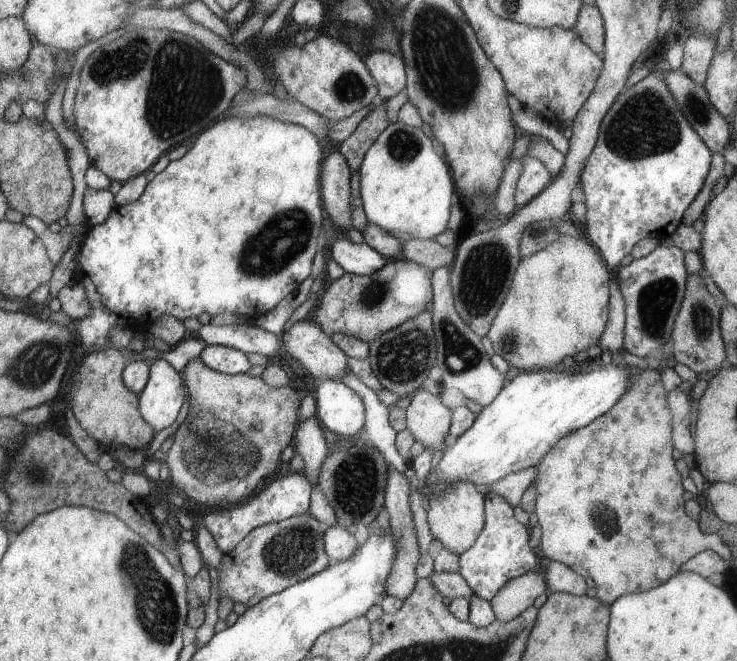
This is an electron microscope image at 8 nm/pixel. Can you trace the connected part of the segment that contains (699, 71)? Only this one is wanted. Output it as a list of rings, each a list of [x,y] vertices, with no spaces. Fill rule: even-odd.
[[[705,35],[689,36],[683,43],[683,63],[680,70],[699,85],[706,82],[716,43],[716,39]]]

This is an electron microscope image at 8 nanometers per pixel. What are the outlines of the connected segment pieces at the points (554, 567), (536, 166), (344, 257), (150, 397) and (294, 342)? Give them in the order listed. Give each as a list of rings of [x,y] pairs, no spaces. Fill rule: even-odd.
[[[550,561],[545,568],[547,588],[549,592],[563,592],[575,595],[584,595],[586,579],[575,570],[560,561]]]
[[[524,156],[521,177],[517,182],[515,201],[519,207],[531,202],[542,191],[546,190],[552,183],[552,172],[550,172],[541,160]]]
[[[337,240],[331,249],[332,256],[346,273],[369,275],[380,270],[387,262],[365,242],[352,243],[349,240]]]
[[[163,358],[156,359],[150,380],[139,394],[139,408],[155,432],[174,424],[187,395],[187,385],[178,371]]]
[[[314,320],[296,321],[279,336],[284,349],[313,377],[338,379],[349,370],[347,355]]]

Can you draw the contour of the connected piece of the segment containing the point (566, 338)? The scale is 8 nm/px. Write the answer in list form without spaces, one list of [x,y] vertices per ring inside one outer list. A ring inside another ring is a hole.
[[[562,234],[545,249],[523,257],[487,334],[495,354],[520,371],[554,370],[561,367],[566,356],[574,356],[593,344],[598,345],[608,328],[608,298],[611,298],[611,292],[608,292],[608,286],[611,286],[610,272],[600,253],[587,238]]]

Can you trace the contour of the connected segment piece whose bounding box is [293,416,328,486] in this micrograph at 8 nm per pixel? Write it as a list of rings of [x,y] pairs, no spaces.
[[[316,417],[304,419],[296,433],[296,444],[293,444],[296,454],[300,455],[305,462],[302,470],[312,486],[318,481],[319,472],[323,466],[324,456],[328,454],[328,444],[324,440],[324,430]]]

